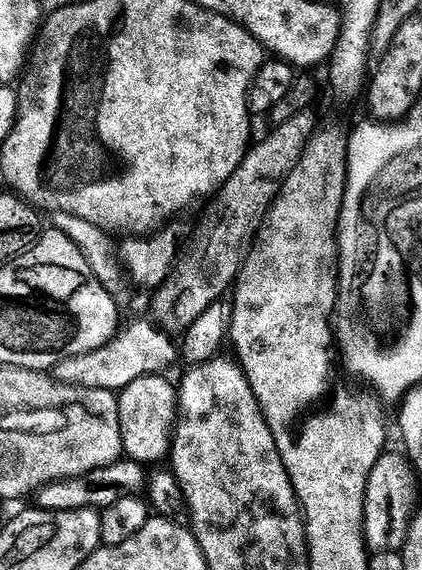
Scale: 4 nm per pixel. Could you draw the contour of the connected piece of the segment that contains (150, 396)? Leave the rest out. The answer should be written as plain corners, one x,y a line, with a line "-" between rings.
166,375
143,376
129,383
118,393
119,416
117,423
121,430
124,453
143,466
158,465
171,448
174,423
177,419
177,388
166,380

